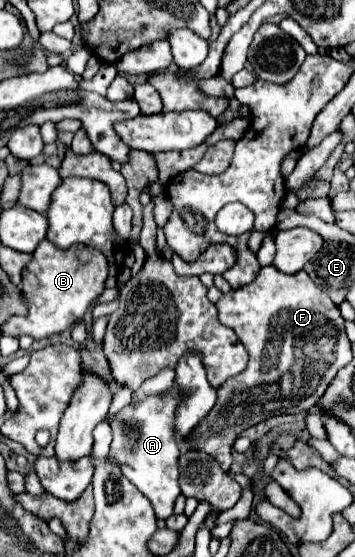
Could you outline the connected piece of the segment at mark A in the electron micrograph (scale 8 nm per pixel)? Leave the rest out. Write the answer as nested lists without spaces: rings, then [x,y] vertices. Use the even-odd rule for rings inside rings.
[[[173,387],[165,397],[147,397],[137,407],[125,407],[119,417],[111,423],[113,429],[113,443],[107,455],[107,461],[119,465],[123,475],[151,501],[155,515],[159,519],[167,519],[173,513],[173,503],[179,491],[179,447],[175,441],[175,423],[173,413],[179,403],[179,391]]]

